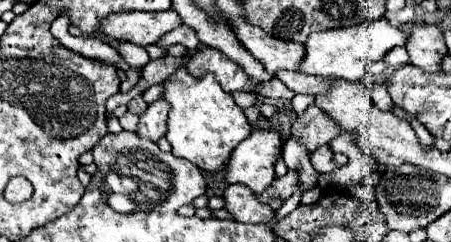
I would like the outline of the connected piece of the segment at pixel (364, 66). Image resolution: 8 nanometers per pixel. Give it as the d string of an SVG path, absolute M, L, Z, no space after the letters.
M381 17L375 23L359 23L343 29L327 29L319 33L311 33L305 43L305 57L299 65L299 71L305 75L323 75L323 77L341 77L347 81L361 81L371 63L379 61L389 49L397 45L405 45L407 37L399 27L387 23Z

